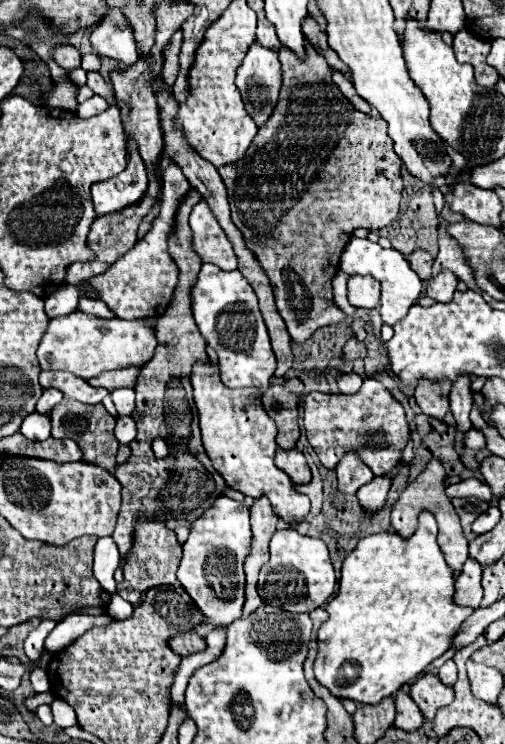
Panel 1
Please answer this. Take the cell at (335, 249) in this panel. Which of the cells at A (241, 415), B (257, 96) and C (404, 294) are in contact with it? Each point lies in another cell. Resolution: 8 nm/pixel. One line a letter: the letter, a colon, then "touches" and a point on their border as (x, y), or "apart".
A: apart
B: touches (279, 89)
C: touches (342, 252)

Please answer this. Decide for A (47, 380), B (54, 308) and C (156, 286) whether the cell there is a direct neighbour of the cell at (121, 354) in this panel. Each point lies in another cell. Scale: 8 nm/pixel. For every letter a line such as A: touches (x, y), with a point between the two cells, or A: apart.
A: touches (66, 370)
B: touches (63, 315)
C: touches (129, 319)

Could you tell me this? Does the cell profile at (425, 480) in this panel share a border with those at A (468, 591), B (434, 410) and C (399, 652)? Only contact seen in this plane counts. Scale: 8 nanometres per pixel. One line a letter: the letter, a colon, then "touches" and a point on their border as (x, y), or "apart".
A: touches (462, 567)
B: apart
C: touches (436, 538)

